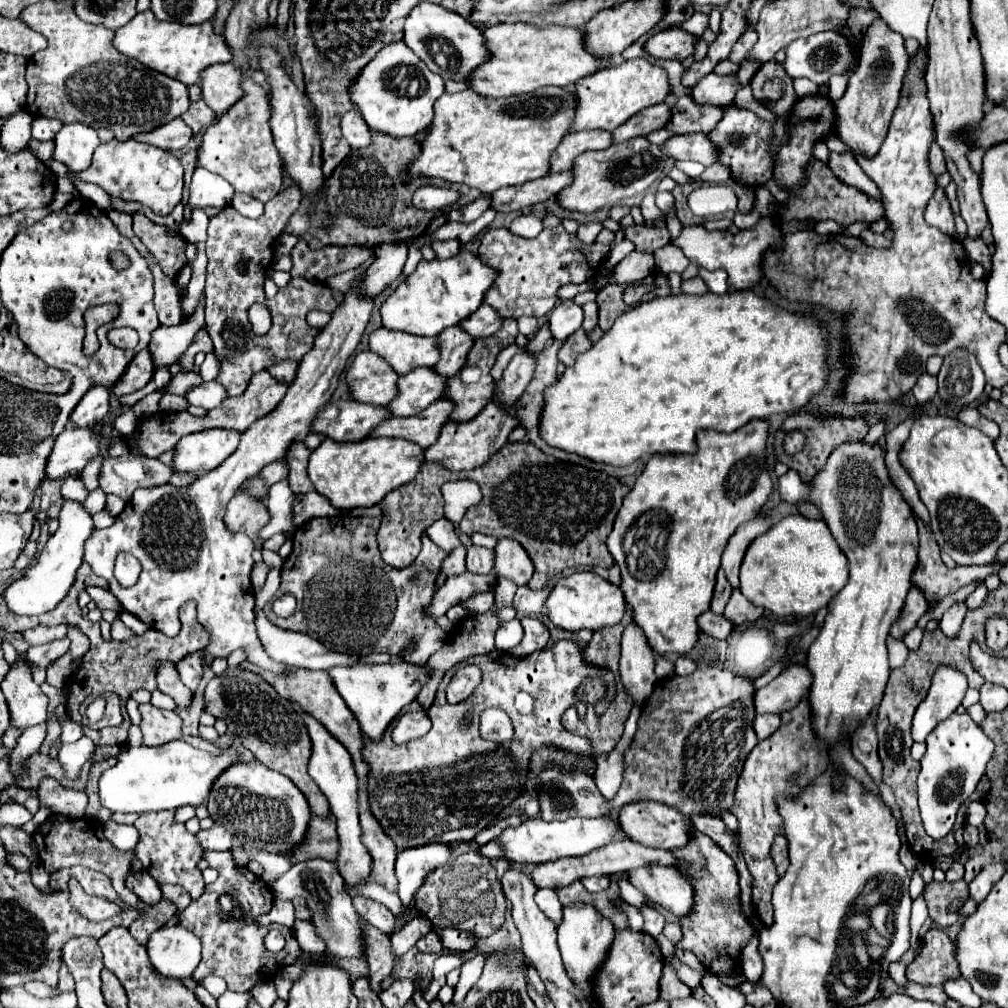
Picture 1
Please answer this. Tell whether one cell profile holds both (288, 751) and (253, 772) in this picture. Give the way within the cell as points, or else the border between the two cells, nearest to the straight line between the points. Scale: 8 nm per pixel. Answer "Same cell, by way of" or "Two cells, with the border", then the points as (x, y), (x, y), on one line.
Two cells, with the border (255, 760), (263, 763), (273, 772), (278, 772), (288, 777), (308, 800), (313, 816)

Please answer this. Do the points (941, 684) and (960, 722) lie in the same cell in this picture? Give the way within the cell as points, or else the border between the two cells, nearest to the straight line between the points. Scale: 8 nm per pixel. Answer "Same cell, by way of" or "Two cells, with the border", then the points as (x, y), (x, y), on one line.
Two cells, with the border (925, 743), (928, 735), (938, 726), (938, 723), (941, 723), (956, 712)

